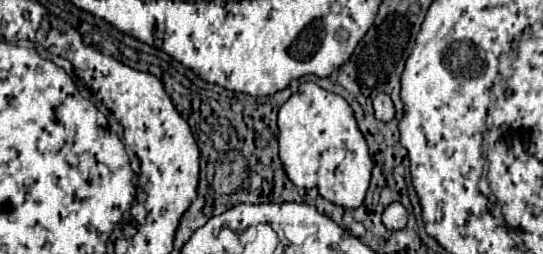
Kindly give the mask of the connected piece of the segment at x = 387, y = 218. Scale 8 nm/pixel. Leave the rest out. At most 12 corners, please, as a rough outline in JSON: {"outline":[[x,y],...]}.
{"outline":[[398,201],[382,213],[388,229],[404,229],[408,211]]}

